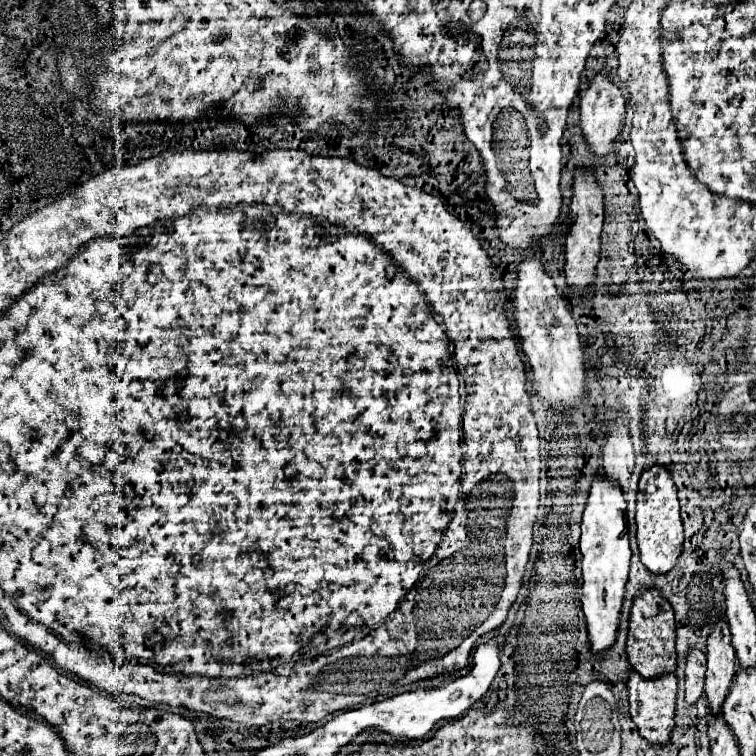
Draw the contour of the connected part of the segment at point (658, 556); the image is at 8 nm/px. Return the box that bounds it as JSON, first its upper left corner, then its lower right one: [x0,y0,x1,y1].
[636,464,684,574]

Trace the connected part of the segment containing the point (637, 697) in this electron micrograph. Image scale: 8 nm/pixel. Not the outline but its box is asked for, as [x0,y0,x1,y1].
[628,670,676,744]

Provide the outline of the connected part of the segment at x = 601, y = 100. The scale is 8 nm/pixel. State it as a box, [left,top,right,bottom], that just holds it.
[580,74,626,156]

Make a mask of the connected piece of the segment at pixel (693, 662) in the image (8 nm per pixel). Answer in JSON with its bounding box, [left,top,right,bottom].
[686,648,706,704]

